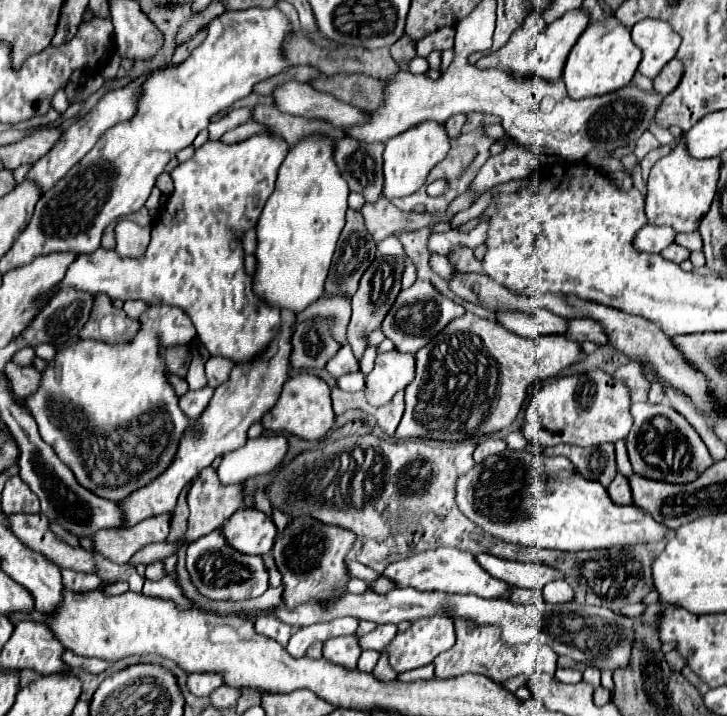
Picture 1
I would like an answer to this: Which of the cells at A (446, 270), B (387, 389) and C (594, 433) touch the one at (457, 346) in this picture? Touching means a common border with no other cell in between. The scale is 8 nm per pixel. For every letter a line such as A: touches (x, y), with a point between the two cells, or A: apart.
A: apart
B: touches (415, 372)
C: touches (550, 379)

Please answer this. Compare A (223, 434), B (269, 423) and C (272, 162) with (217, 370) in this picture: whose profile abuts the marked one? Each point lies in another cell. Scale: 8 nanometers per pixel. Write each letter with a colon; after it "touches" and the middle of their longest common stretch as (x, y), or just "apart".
A: touches (227, 379)
B: apart
C: touches (225, 357)

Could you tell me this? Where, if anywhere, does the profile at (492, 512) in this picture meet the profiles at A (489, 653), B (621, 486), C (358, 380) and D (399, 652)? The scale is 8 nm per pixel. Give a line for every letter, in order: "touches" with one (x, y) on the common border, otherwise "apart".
A: apart
B: touches (614, 500)
C: apart
D: apart

